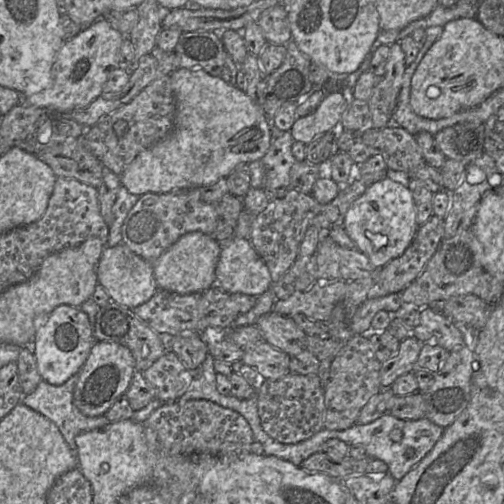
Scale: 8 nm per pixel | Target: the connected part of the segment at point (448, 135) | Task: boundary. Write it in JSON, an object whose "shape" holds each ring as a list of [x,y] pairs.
{"shape":[[[461,122],[446,127],[435,136],[435,142],[447,159],[453,159],[464,163],[466,166],[484,153],[485,142],[484,123]]]}

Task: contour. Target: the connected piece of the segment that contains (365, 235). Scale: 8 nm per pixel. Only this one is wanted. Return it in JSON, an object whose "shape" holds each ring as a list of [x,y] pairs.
{"shape":[[[388,170],[387,177],[369,185],[365,192],[351,204],[345,214],[342,227],[354,241],[357,250],[365,254],[375,268],[382,268],[389,261],[401,256],[412,243],[419,227],[413,195],[406,182]]]}

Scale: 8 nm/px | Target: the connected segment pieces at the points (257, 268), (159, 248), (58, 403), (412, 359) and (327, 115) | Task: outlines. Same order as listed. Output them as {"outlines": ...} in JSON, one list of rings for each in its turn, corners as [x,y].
{"outlines":[[[[233,236],[221,246],[214,286],[228,294],[253,296],[271,289],[270,271],[249,240]]],[[[199,189],[146,193],[139,197],[126,217],[122,225],[122,241],[145,261],[154,262],[184,234],[199,231],[212,235],[216,226],[216,205],[202,201]]],[[[79,372],[61,385],[52,385],[41,380],[30,394],[22,397],[22,403],[51,420],[59,428],[73,453],[77,446],[75,437],[81,432],[99,429],[110,421],[103,415],[86,416],[73,403],[73,391]]],[[[412,334],[400,342],[394,356],[381,363],[380,384],[382,390],[390,389],[394,381],[417,368],[417,359],[423,343]]],[[[326,91],[324,99],[313,113],[296,119],[290,129],[293,139],[307,145],[314,138],[339,128],[348,106],[347,99],[340,91]]]]}

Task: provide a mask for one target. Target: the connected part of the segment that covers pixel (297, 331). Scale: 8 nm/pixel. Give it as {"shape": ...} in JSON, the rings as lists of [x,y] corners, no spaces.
{"shape":[[[271,311],[261,316],[256,326],[265,341],[289,356],[295,356],[306,349],[307,335],[291,317]]]}

